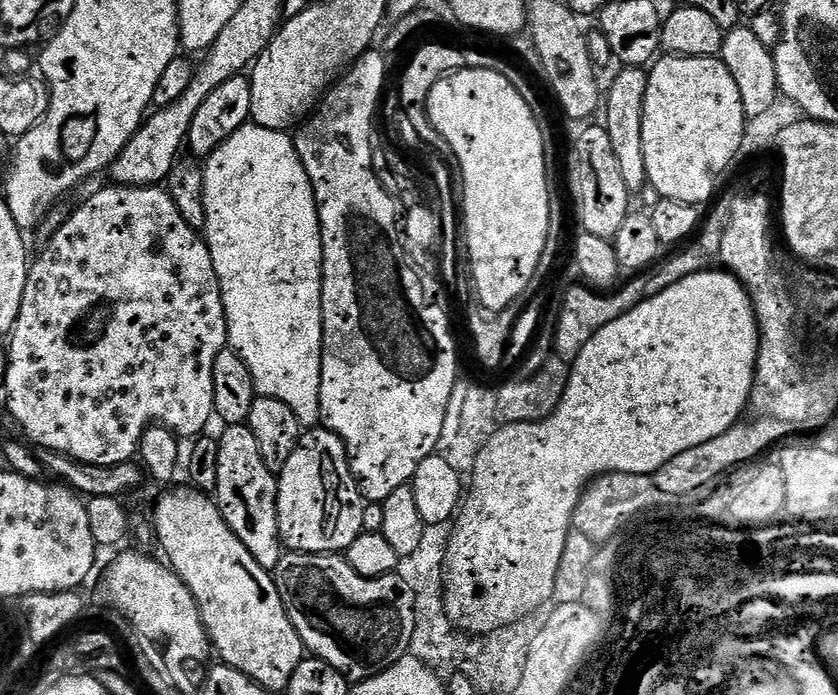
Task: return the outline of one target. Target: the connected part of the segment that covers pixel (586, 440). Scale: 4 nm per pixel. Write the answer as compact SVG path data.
M705 270L702 272L695 272L681 280L672 280L669 283L669 288L661 290L657 296L649 295L640 301L640 304L635 305L633 309L622 314L622 318L614 318L614 322L610 322L610 326L602 326L602 330L598 330L598 334L594 334L594 338L590 338L590 342L586 342L586 346L578 354L578 358L571 365L568 372L568 385L566 386L566 394L562 394L562 402L558 402L558 406L548 415L544 420L539 420L533 424L507 424L505 428L499 428L498 431L490 438L490 442L486 442L486 446L482 446L482 450L478 454L478 458L474 462L474 466L470 469L470 476L472 476L472 484L467 485L466 495L463 497L462 503L458 509L458 515L454 520L454 527L452 530L452 541L448 547L446 554L446 562L444 563L444 587L442 595L444 597L444 609L450 618L450 622L454 628L459 628L462 632L467 632L469 636L481 637L486 636L489 632L494 630L501 630L502 627L510 626L511 623L516 623L519 620L535 617L535 612L543 606L547 600L553 599L556 591L556 575L558 574L558 562L562 562L562 550L566 547L566 538L570 529L573 527L573 520L575 518L575 508L579 504L579 500L584 495L585 488L596 479L597 476L605 476L611 472L621 472L622 474L630 474L631 476L652 476L662 466L666 466L666 462L670 462L674 458L678 458L678 454L682 454L686 450L694 450L694 446L702 446L706 442L718 439L722 434L726 434L726 430L730 430L735 424L741 423L744 412L744 407L748 404L748 399L752 396L752 383L757 383L758 380L758 363L756 359L760 356L760 344L762 345L762 337L760 335L760 326L756 323L756 311L752 308L752 297L748 295L748 289L736 276L732 275L727 270Z

